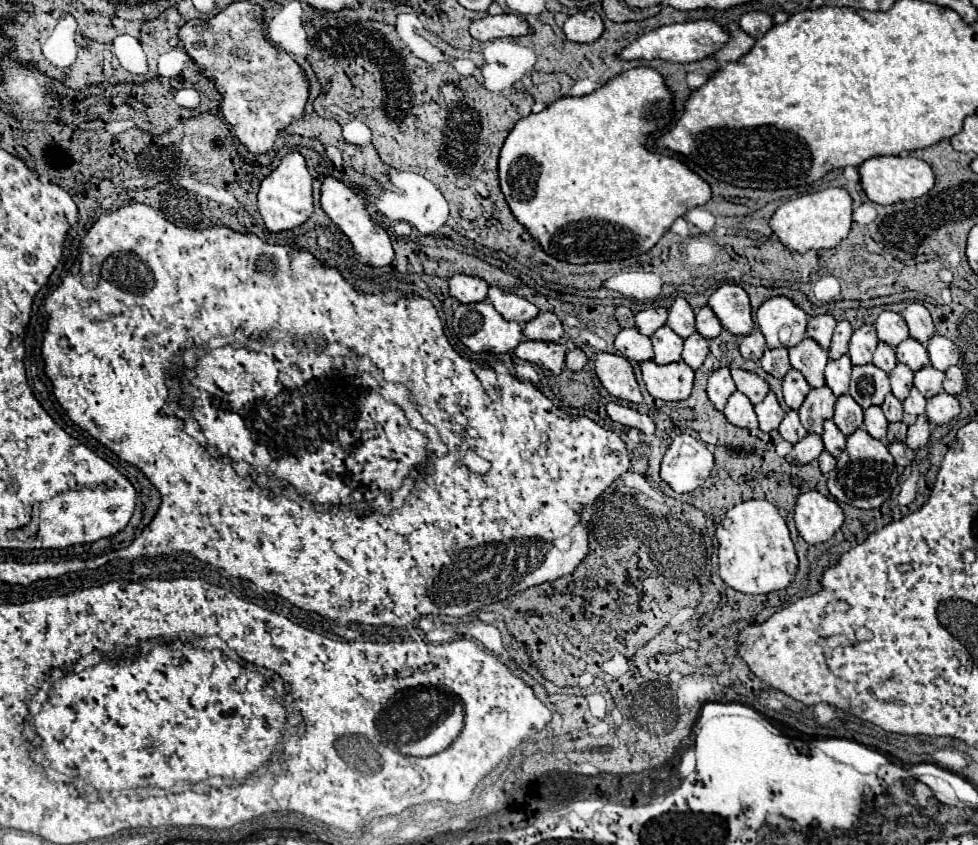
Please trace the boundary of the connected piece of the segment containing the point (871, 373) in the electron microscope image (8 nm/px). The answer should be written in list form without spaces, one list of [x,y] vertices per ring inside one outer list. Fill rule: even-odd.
[[[873,364],[853,366],[851,374],[851,396],[865,410],[873,404],[883,404],[887,392],[891,392],[889,376]]]

